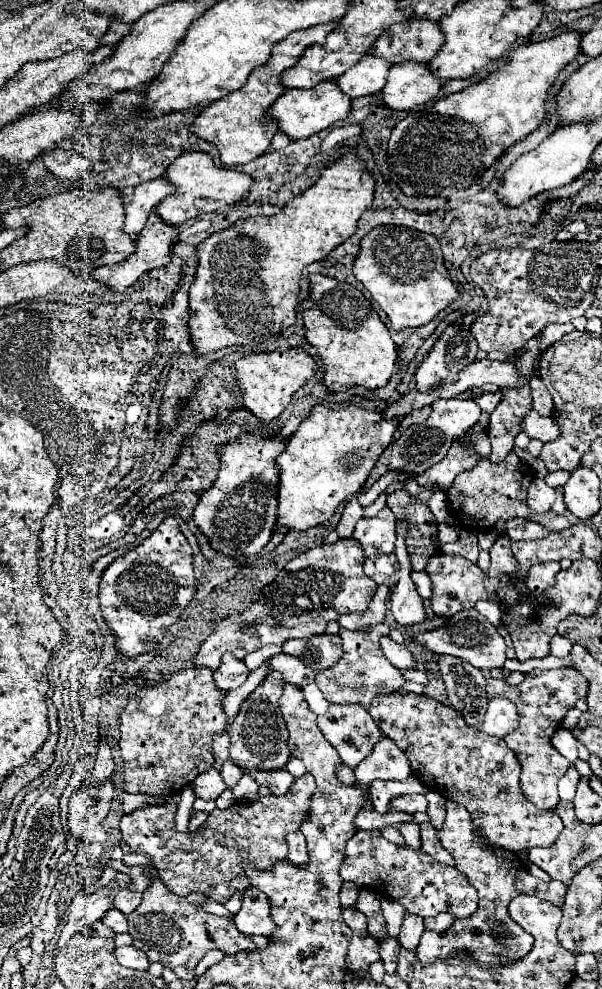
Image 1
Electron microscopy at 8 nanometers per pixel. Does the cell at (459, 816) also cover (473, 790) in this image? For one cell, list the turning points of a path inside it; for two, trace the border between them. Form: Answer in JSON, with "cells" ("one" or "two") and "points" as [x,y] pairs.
{"cells":"two","points":[[446,800],[460,803],[469,811],[474,834],[479,841],[482,841],[487,847],[503,848],[517,854]]}

